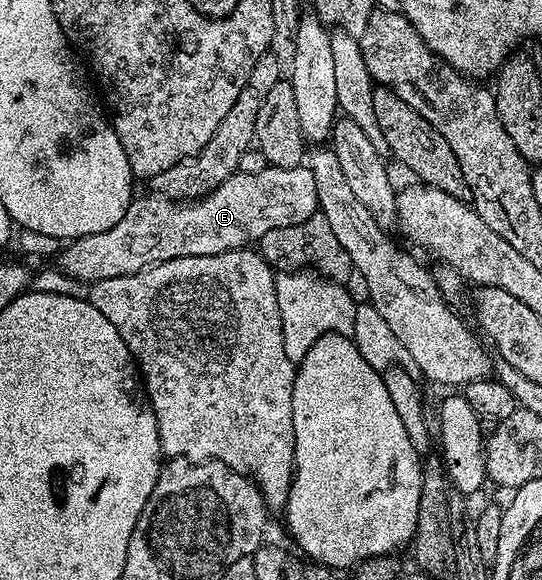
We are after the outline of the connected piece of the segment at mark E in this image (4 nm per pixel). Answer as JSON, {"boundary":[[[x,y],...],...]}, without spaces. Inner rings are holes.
{"boundary":[[[265,166],[259,173],[234,173],[208,195],[192,201],[178,201],[164,197],[153,199],[134,198],[129,212],[122,217],[119,225],[103,233],[91,233],[82,239],[74,239],[61,255],[59,266],[67,274],[87,284],[107,281],[111,277],[123,277],[139,273],[156,263],[171,261],[179,257],[203,257],[218,255],[224,251],[239,251],[256,244],[271,229],[299,225],[319,211],[317,182],[308,166],[274,167]]]}

